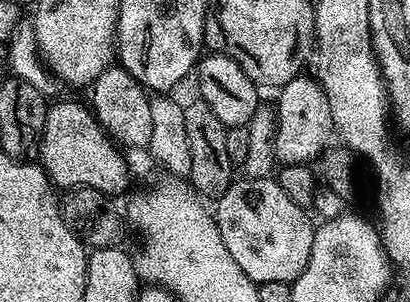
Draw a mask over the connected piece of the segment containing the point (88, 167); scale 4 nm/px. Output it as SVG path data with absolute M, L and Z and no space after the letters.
M58 101L47 108L42 146L38 152L40 164L50 176L51 185L59 190L91 189L118 199L132 182L123 150L102 130L93 109L83 102L82 105L78 101Z

